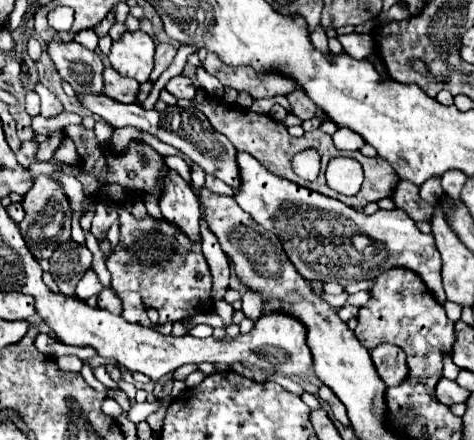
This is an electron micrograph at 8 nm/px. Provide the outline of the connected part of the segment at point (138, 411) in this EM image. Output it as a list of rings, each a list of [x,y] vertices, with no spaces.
[[[159,400],[155,402],[143,402],[143,404],[133,404],[131,410],[129,410],[129,420],[131,422],[141,422],[141,420],[147,420],[147,416],[151,416],[153,412],[157,412],[161,406]]]

